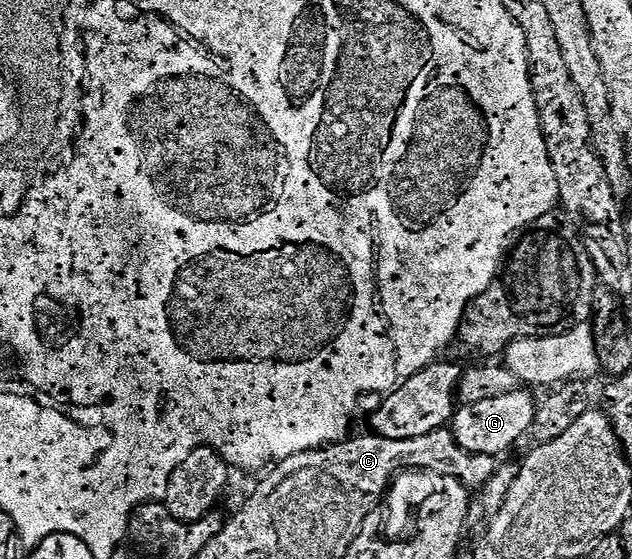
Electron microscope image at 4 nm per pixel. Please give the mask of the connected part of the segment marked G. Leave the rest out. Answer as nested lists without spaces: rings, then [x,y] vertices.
[[[522,391],[497,395],[497,399],[481,399],[481,403],[460,404],[449,422],[449,428],[456,444],[467,453],[498,458],[499,453],[513,448],[522,437],[530,434],[536,404],[534,396],[531,398]]]

